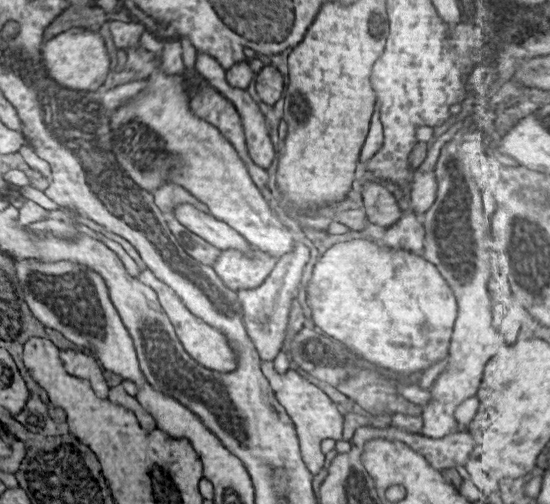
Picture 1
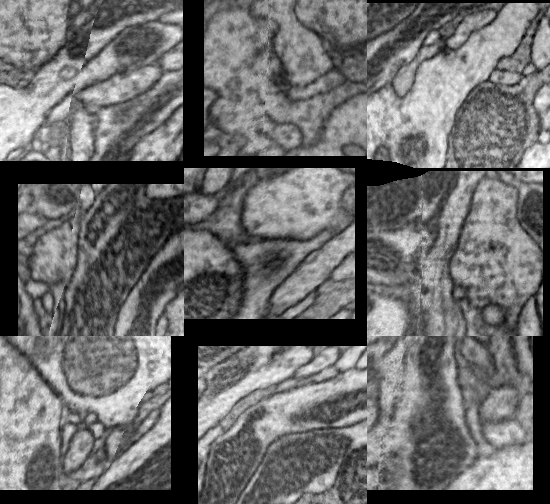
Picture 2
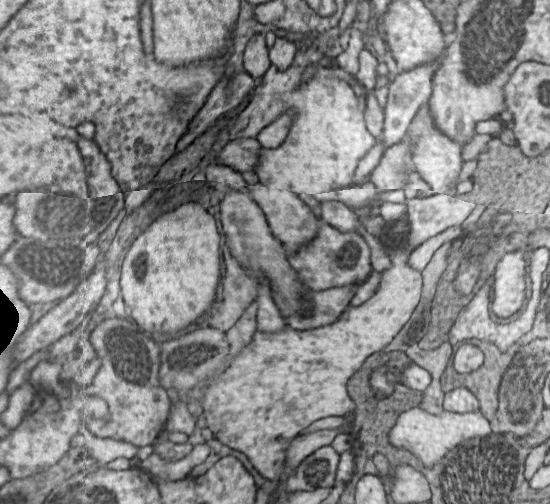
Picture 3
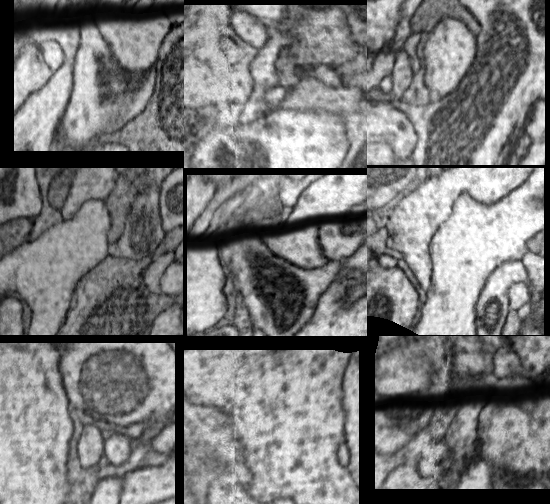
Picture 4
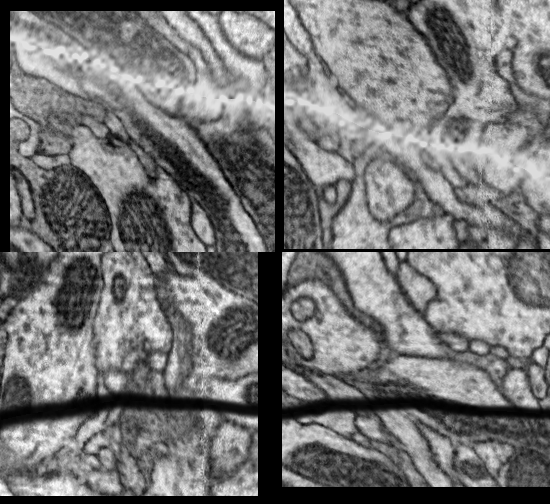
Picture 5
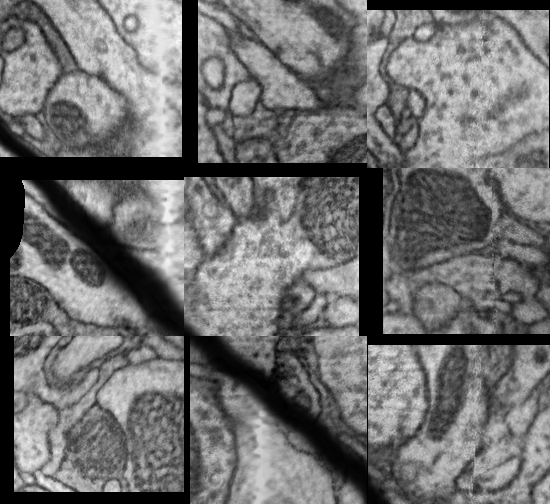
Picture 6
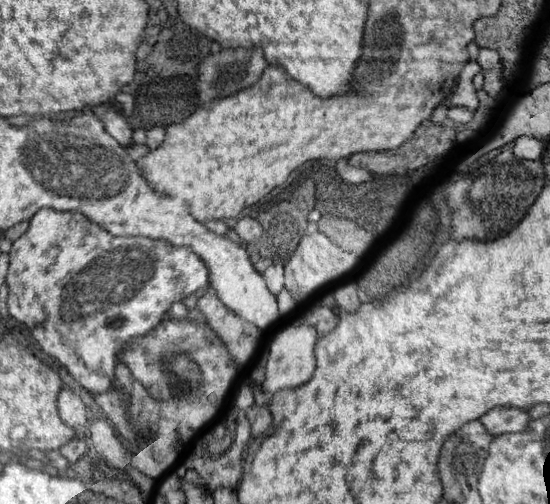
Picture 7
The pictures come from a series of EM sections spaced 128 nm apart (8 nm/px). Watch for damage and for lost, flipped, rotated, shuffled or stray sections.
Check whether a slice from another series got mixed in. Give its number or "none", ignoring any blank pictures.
7

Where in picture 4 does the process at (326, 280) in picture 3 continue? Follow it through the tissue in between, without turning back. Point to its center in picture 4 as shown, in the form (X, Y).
(341, 233)

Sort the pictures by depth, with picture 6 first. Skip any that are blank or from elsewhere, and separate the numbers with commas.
6, 5, 2, 1, 4, 3

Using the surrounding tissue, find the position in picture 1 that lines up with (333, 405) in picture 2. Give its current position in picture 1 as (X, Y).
(22, 239)

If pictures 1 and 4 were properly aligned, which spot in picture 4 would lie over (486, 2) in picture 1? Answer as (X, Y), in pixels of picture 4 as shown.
(227, 367)

